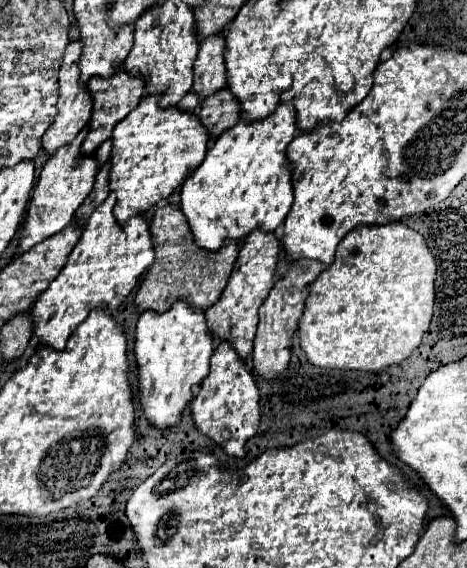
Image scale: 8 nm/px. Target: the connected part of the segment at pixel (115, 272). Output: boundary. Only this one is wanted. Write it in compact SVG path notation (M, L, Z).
M111 193L93 211L89 223L85 223L83 233L57 279L51 281L47 291L31 307L33 335L39 337L39 343L45 347L63 351L75 327L83 323L85 317L97 307L107 307L111 313L115 313L155 259L149 223L145 217L135 215L125 223L115 223L113 205L115 199Z

